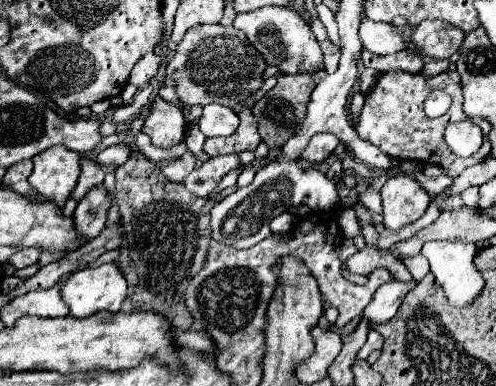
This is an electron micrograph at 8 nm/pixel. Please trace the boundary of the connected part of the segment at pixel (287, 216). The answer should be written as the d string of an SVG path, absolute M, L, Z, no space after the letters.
M285 211L270 221L270 229L273 233L287 233L293 229L297 218L294 215Z

